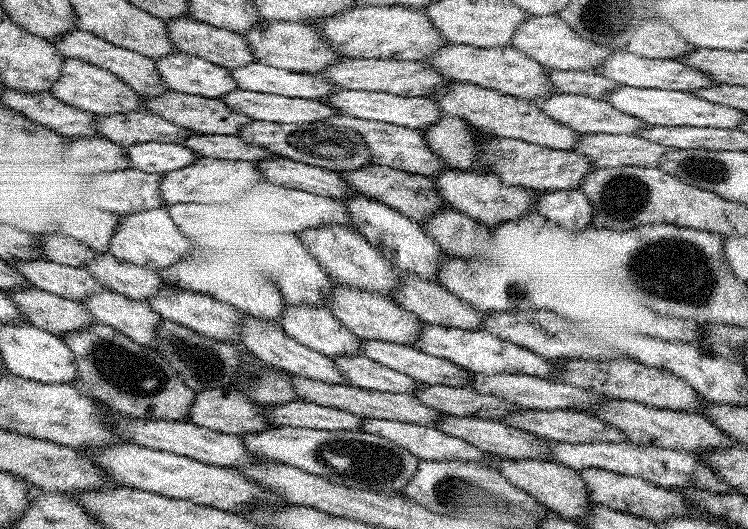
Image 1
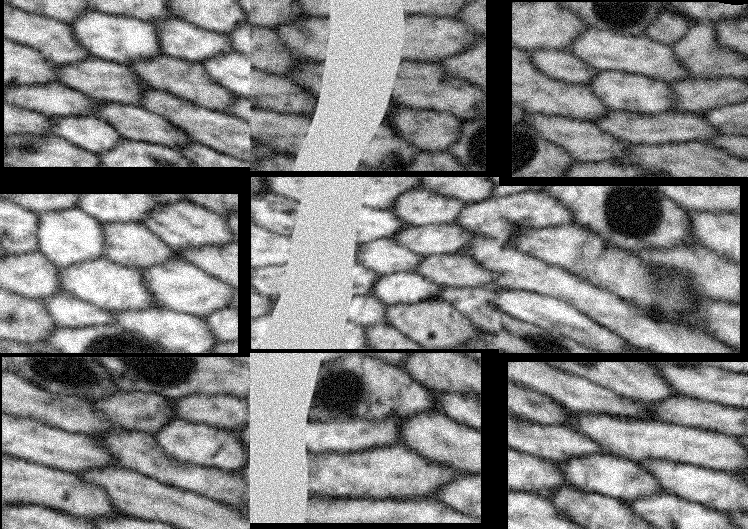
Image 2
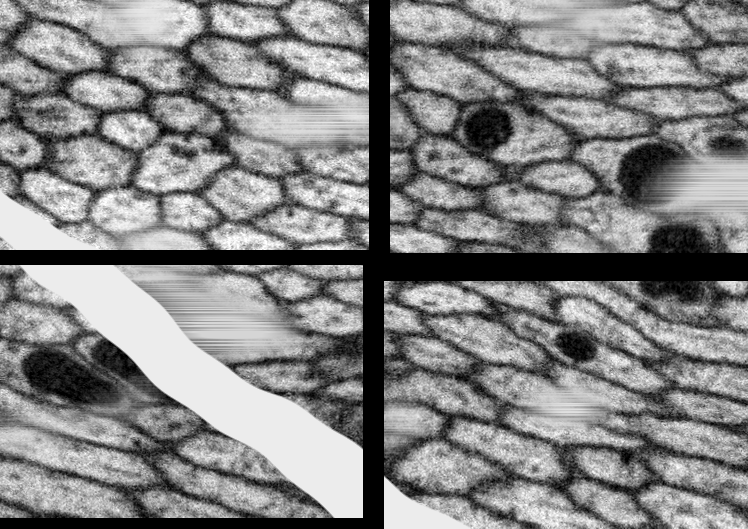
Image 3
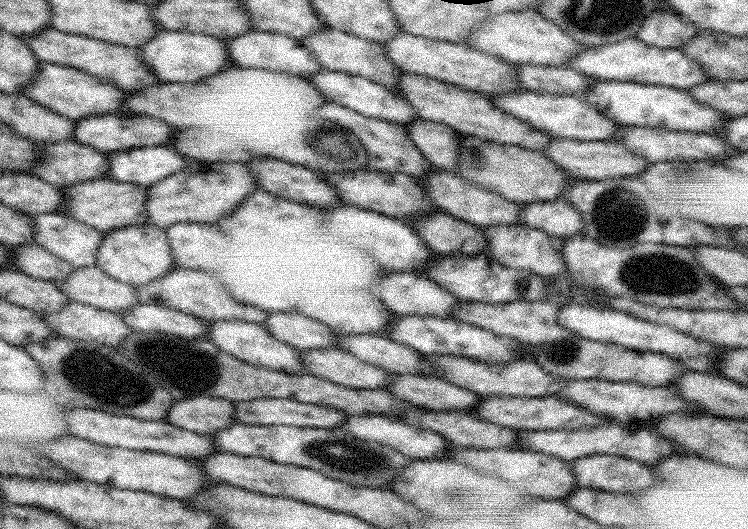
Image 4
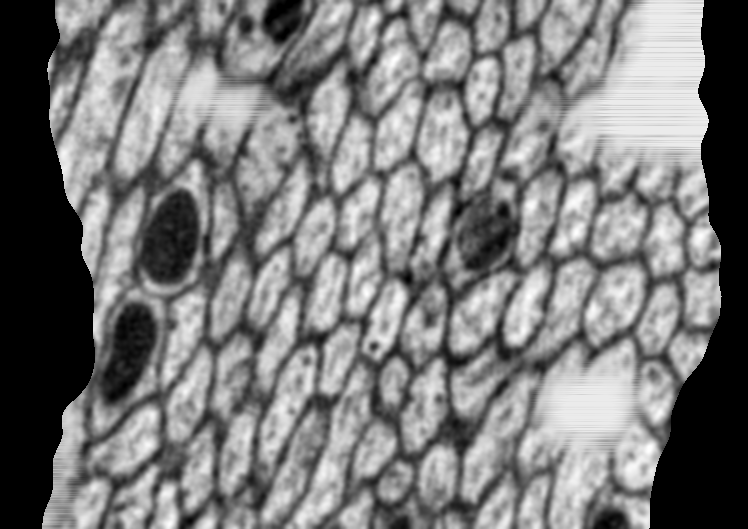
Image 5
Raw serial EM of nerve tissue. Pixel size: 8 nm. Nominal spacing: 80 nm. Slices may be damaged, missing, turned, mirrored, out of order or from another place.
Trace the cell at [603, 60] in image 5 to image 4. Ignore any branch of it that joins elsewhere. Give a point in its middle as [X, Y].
[116, 64]

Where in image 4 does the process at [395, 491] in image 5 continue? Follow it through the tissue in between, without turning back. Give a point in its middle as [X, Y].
[556, 217]

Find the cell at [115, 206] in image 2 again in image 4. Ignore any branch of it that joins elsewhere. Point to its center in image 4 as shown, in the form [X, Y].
[208, 191]

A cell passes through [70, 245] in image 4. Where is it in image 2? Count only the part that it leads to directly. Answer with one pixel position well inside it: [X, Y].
[16, 230]

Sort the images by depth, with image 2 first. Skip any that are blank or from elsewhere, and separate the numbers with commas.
2, 3, 4, 1, 5

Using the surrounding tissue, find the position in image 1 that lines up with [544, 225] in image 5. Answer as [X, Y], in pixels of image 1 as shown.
[315, 106]

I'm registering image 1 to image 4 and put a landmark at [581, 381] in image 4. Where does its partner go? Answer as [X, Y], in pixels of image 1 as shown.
[577, 393]

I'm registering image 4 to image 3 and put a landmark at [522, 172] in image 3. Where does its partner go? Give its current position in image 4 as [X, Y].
[502, 207]

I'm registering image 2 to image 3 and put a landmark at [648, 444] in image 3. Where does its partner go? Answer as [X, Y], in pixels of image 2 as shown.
[674, 461]

